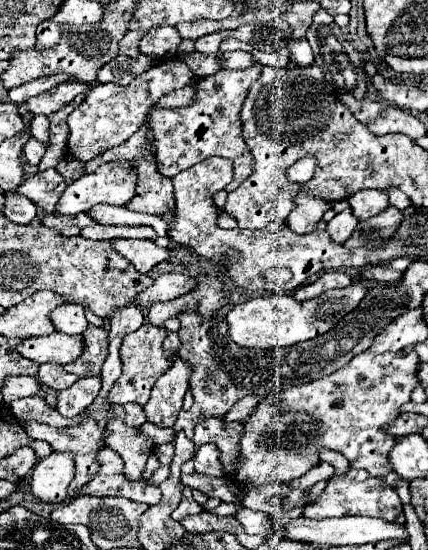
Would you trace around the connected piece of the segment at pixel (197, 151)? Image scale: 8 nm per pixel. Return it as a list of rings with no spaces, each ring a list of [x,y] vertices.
[[[253,63],[251,69],[223,69],[211,77],[203,77],[197,83],[197,101],[191,107],[183,109],[151,109],[151,139],[155,143],[155,159],[161,175],[173,179],[179,171],[189,169],[191,165],[207,159],[207,157],[225,157],[233,163],[233,179],[225,187],[225,191],[233,191],[251,175],[251,153],[241,135],[241,119],[239,111],[243,107],[243,99],[255,79],[259,79],[263,65]]]

